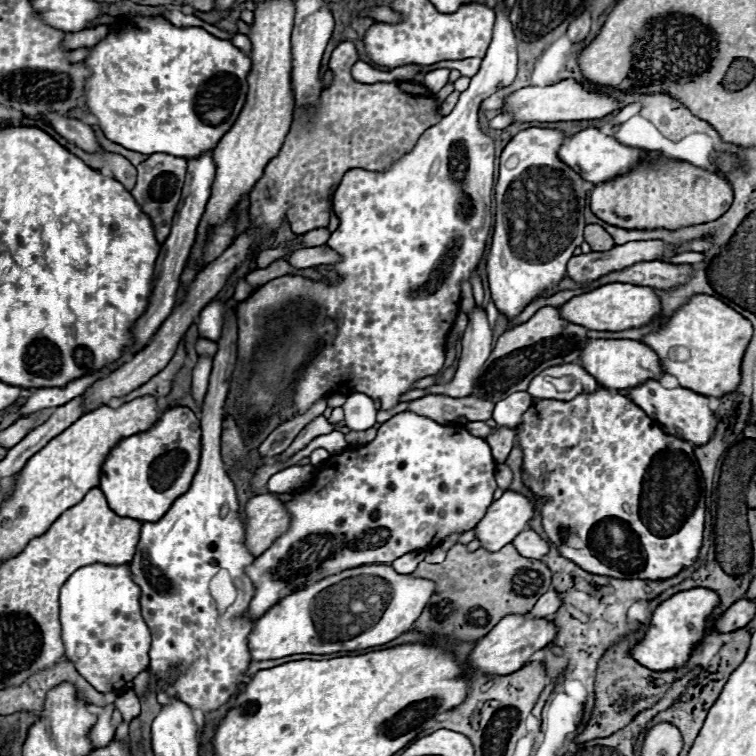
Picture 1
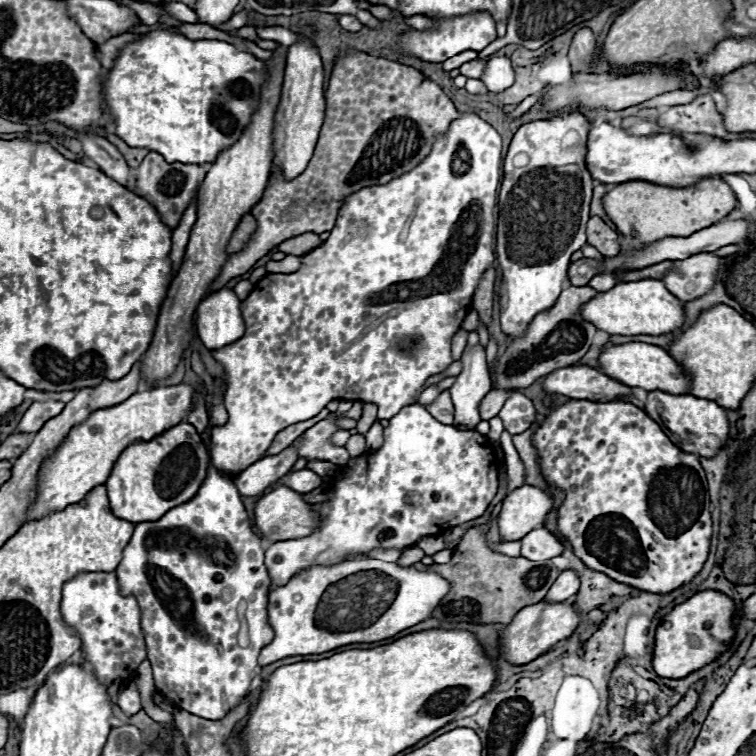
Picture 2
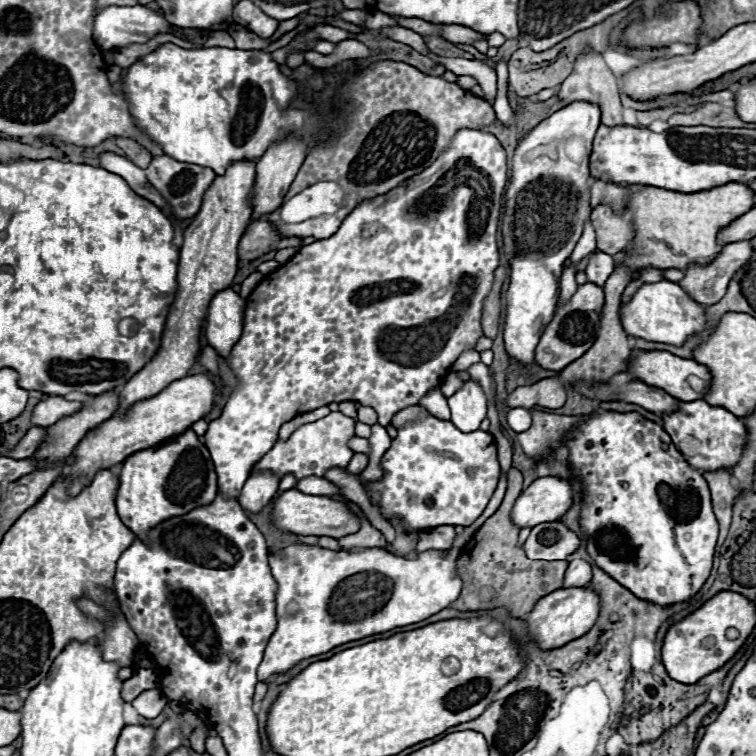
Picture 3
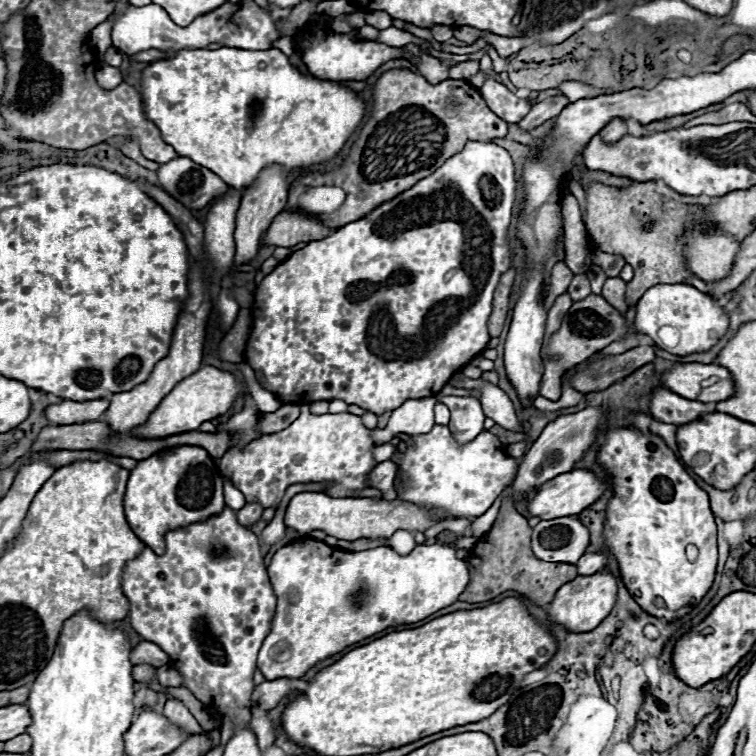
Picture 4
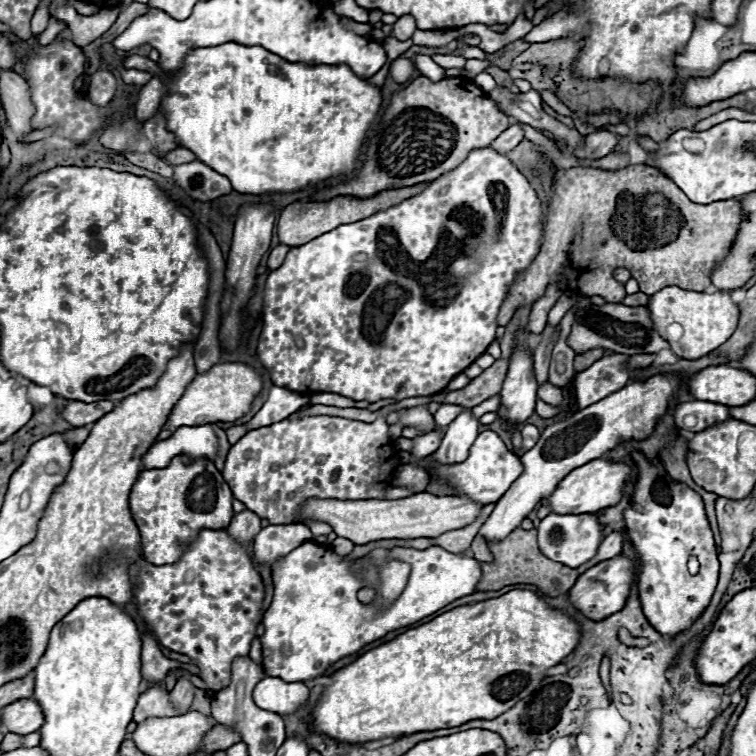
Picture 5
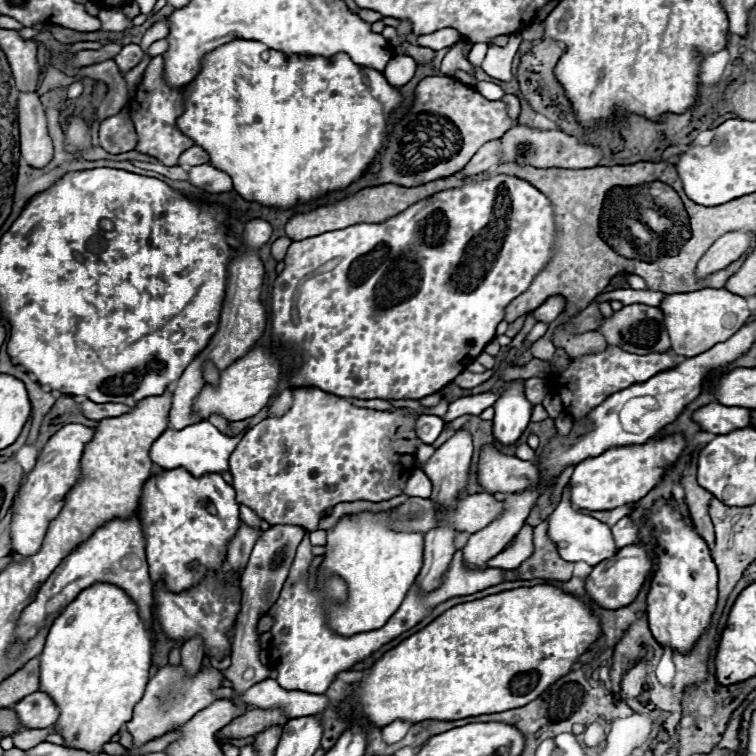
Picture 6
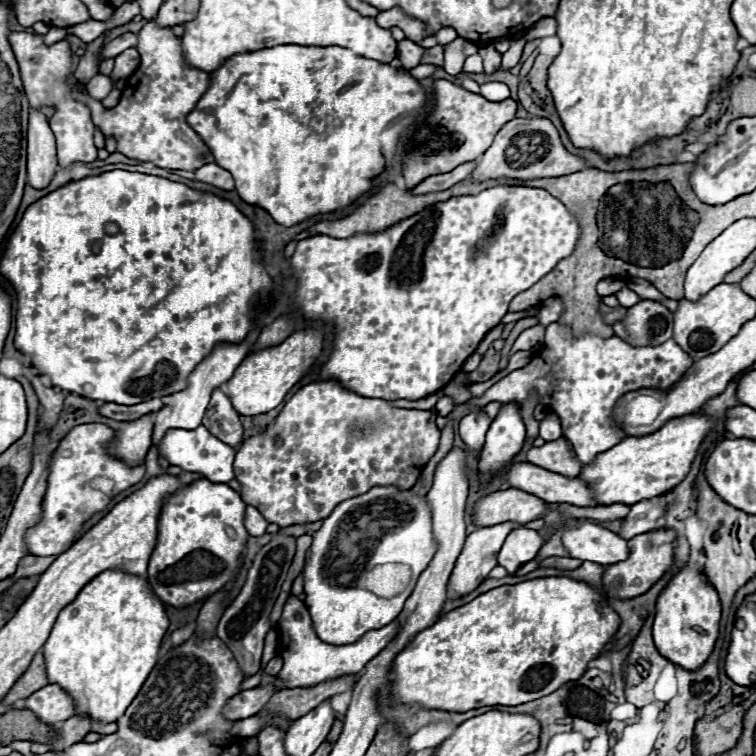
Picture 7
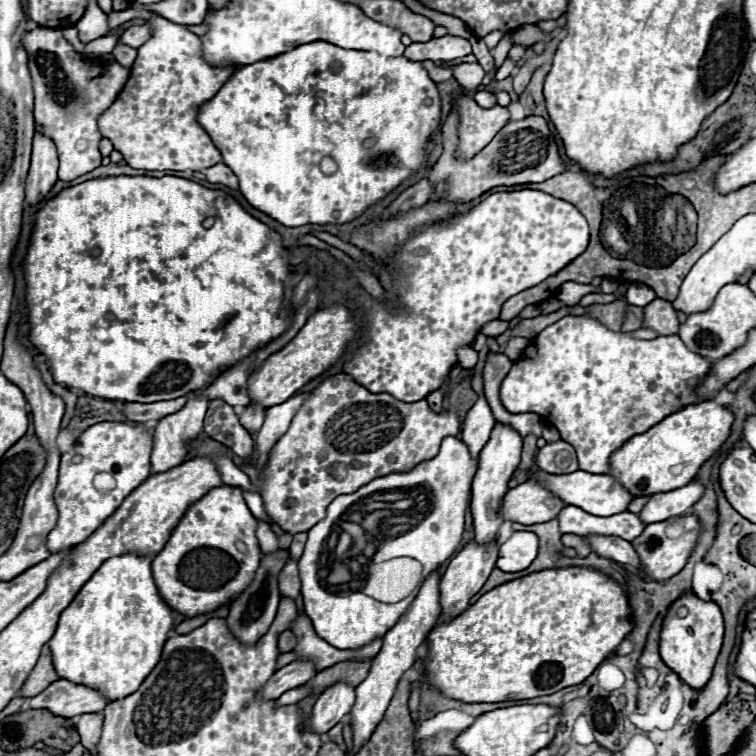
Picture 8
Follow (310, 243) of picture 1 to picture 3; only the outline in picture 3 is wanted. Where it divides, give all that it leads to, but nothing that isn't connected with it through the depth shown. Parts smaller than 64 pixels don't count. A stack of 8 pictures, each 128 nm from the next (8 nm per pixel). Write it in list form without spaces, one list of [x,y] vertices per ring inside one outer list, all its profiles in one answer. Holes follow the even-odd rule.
[[[256,220],[248,226],[248,230],[244,232],[240,246],[238,246],[238,256],[242,260],[256,260],[258,256],[270,252],[270,250],[280,250],[280,248],[298,248],[300,246],[300,238],[298,236],[288,236],[282,238],[278,228],[268,222],[268,220]]]

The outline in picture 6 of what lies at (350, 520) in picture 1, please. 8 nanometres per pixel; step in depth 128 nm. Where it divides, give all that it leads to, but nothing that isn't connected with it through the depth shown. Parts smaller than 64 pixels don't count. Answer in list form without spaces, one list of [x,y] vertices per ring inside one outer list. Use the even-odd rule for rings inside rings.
[[[494,444],[484,446],[478,462],[478,482],[486,492],[524,492],[540,484],[540,474],[532,462],[502,454]]]

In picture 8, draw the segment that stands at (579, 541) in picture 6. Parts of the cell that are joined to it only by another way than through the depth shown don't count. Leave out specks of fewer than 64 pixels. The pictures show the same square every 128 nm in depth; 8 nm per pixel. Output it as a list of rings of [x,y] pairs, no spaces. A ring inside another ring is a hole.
[[[558,440],[538,450],[536,466],[550,474],[568,474],[578,470],[578,460],[574,448],[568,442]],[[586,536],[586,540],[590,542],[592,550],[596,554],[600,554],[602,558],[608,558],[608,560],[614,560],[614,562],[622,562],[622,564],[630,564],[632,568],[640,566],[640,558],[638,558],[636,550],[632,548],[630,542],[626,542],[622,538]]]

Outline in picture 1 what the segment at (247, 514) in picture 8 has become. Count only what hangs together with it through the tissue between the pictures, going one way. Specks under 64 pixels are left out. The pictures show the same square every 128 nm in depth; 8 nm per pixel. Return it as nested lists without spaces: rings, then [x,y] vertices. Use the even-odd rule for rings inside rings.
[[[190,408],[166,410],[146,432],[120,440],[102,466],[100,490],[118,516],[156,522],[176,498],[186,494],[200,462],[200,420]]]

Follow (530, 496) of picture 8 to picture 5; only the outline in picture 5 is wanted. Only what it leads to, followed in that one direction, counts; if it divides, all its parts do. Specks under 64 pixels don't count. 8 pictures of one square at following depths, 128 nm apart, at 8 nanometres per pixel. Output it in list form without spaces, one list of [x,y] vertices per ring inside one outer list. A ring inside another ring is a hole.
[[[428,492],[412,494],[400,500],[308,500],[302,506],[300,522],[320,520],[334,528],[342,538],[352,540],[354,544],[366,544],[372,540],[390,540],[390,538],[436,538],[444,532],[464,528],[472,524],[480,512],[482,504],[468,500],[466,496],[434,496]]]

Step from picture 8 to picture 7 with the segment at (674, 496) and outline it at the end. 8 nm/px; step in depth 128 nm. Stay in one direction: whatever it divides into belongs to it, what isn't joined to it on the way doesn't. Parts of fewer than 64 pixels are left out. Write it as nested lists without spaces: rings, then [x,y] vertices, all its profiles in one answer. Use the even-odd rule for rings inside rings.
[[[656,496],[656,498],[648,498],[648,500],[640,500],[640,502],[632,504],[632,510],[624,520],[620,536],[630,540],[642,532],[654,530],[656,520],[660,520],[664,516],[668,506],[670,506],[670,502],[666,500],[666,496]]]

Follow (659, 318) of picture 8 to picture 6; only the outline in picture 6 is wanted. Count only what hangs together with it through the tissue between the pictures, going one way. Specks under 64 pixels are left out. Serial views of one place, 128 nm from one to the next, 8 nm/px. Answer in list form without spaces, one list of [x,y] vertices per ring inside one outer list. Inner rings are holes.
[[[646,304],[624,306],[612,318],[604,318],[598,332],[606,336],[610,346],[620,346],[626,352],[648,354],[670,348],[662,310]]]

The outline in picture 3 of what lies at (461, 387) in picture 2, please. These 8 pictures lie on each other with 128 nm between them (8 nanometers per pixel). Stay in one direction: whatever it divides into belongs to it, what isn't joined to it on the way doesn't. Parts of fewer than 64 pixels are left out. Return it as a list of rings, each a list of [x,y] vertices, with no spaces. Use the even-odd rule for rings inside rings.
[[[468,380],[456,394],[452,394],[448,406],[452,410],[450,422],[462,432],[478,430],[480,422],[486,418],[486,396],[474,380]]]

